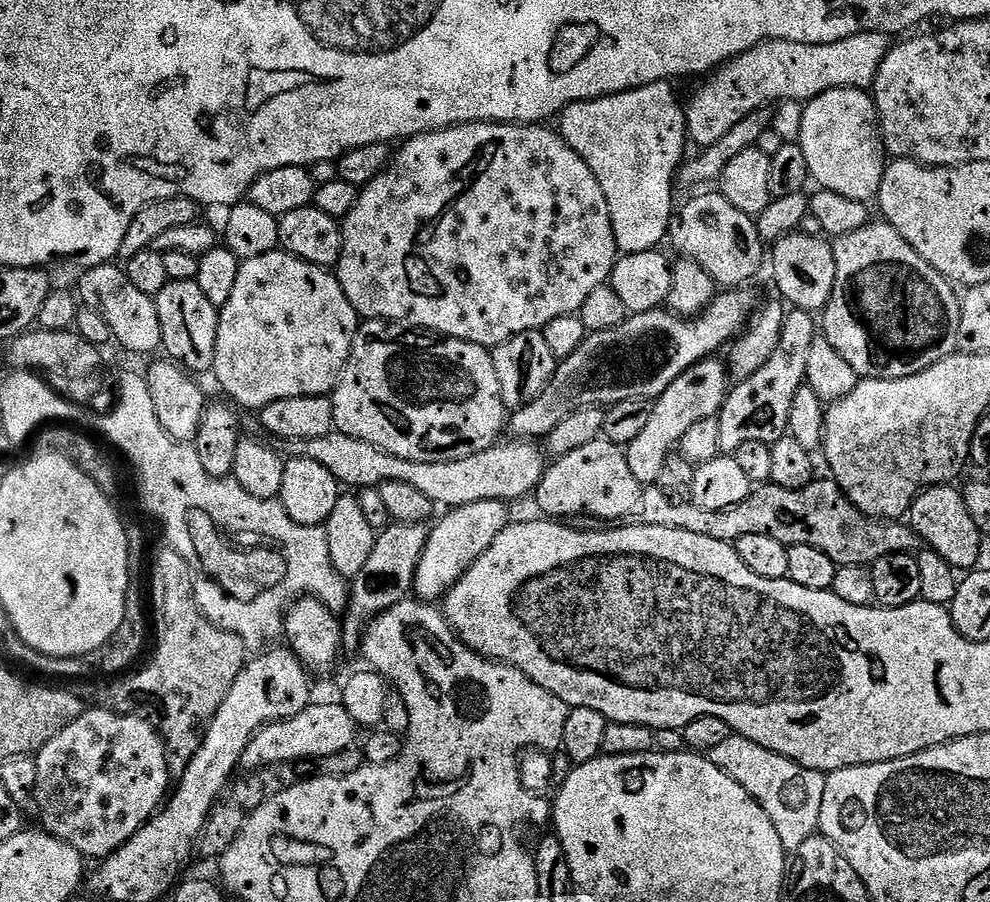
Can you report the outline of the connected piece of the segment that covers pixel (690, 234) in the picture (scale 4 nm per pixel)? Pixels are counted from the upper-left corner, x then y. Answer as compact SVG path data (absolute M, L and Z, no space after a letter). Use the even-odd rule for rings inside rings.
M722 195L700 196L689 202L675 217L670 229L670 244L680 251L679 255L686 260L692 260L717 285L728 290L736 290L744 284L760 268L760 263L766 260L766 244L760 239L760 232L756 228L756 220L751 216L742 214ZM690 216L694 218L690 222ZM710 216L710 222L706 222Z

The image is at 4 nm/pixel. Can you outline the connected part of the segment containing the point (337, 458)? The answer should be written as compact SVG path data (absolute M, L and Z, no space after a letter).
M331 431L327 436L309 440L291 441L291 451L297 456L305 456L326 466L330 474L341 485L353 484L356 490L383 485L386 480L406 482L413 493L421 492L428 500L436 504L448 504L449 509L461 508L470 502L479 500L503 500L513 502L519 496L535 493L544 476L546 456L539 443L528 438L516 438L513 444L497 442L491 448L474 453L473 456L460 456L456 460L438 462L414 462L398 458L389 452L383 452L365 440L344 436L338 431Z

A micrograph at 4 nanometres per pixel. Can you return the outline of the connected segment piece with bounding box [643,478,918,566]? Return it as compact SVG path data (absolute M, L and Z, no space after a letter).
M831 478L813 479L812 483L805 488L779 488L777 484L769 482L757 487L752 495L746 497L743 502L736 506L726 506L721 510L703 510L691 502L668 504L669 497L656 486L649 487L646 496L647 499L648 496L652 499L648 505L646 505L647 503L643 505L644 512L648 515L645 516L647 523L675 526L687 532L702 534L703 537L717 538L718 541L728 543L733 543L747 534L766 534L778 538L778 542L782 542L785 546L789 544L814 546L818 550L822 550L822 554L830 557L837 566L871 566L875 560L891 552L911 553L912 547L918 544L916 533L907 523L874 520L872 517L864 515L848 501L848 495Z

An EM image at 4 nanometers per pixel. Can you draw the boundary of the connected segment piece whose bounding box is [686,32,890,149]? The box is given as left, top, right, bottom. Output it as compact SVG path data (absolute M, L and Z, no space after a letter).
M864 32L837 44L770 40L759 48L751 48L723 65L711 77L713 80L693 98L692 105L687 105L691 143L700 144L701 149L709 148L714 142L726 138L726 134L750 114L783 101L807 102L835 88L871 89L889 51L889 37L880 32Z

